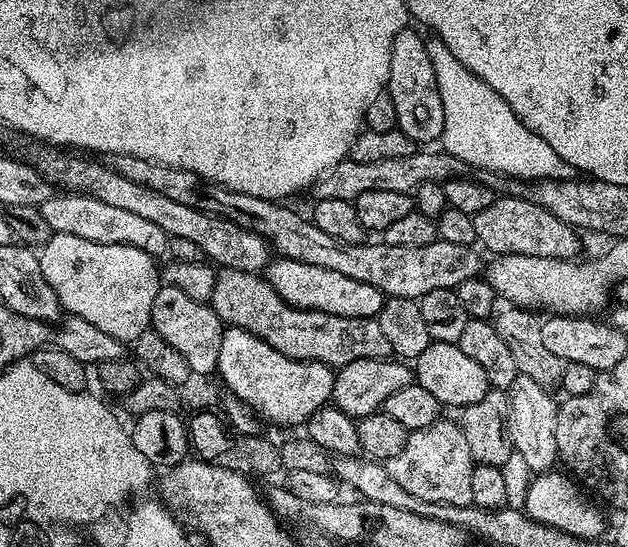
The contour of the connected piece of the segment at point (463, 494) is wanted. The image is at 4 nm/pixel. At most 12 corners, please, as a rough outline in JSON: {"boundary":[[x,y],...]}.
{"boundary":[[459,422],[411,432],[390,477],[422,501],[472,506]]}

